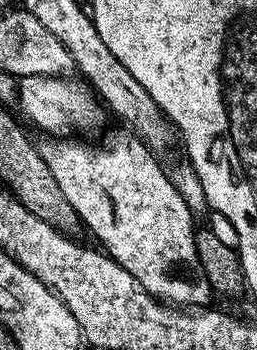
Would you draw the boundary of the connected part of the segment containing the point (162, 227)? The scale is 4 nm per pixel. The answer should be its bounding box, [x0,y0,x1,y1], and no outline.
[40,132,212,307]

